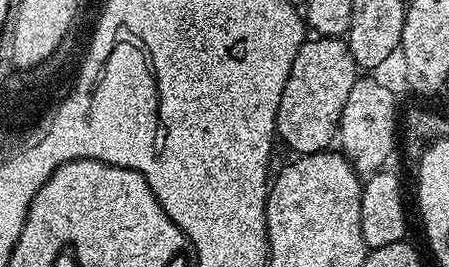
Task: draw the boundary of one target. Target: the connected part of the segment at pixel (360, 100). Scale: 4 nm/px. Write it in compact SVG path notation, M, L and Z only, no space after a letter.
M356 77L353 92L349 92L349 100L345 100L345 108L337 127L337 142L343 145L341 153L356 174L378 174L388 165L387 157L394 146L396 149L397 131L401 126L401 109L395 102L398 102L397 95L385 88L384 84L375 81L374 77Z

